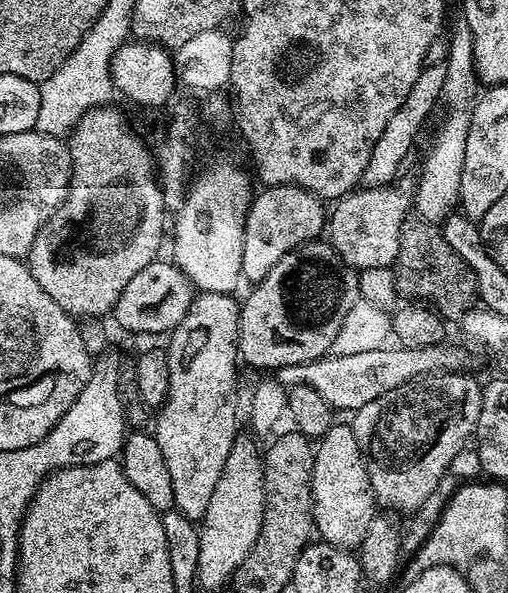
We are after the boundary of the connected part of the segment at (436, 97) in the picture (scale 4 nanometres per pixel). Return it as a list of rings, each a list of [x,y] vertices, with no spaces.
[[[426,65],[425,69],[419,72],[419,80],[411,87],[411,92],[407,92],[407,100],[399,104],[399,112],[387,120],[387,128],[383,128],[379,140],[375,140],[375,148],[371,152],[371,160],[367,160],[367,168],[363,172],[360,180],[362,187],[388,186],[394,181],[393,178],[401,170],[401,165],[409,158],[409,153],[413,150],[413,145],[417,142],[417,133],[425,126],[425,121],[429,118],[429,113],[442,101],[441,93],[445,83],[444,65]]]

